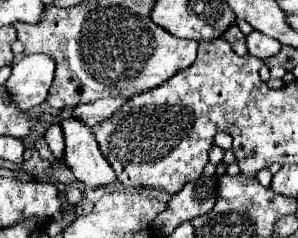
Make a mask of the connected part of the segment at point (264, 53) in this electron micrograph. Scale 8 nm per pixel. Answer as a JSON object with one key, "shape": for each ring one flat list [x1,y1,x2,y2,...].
{"shape":[[252,31,248,37,246,37,246,47,248,47,248,53,258,57,258,59,268,59,272,55,276,55,280,51,280,43,260,31]]}

